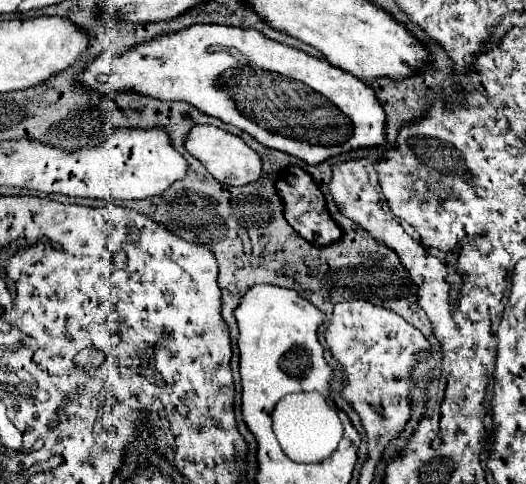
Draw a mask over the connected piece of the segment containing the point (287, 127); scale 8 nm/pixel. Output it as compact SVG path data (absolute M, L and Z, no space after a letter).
M192 25L180 33L162 35L142 43L124 55L104 51L86 67L78 81L98 93L136 91L162 101L192 103L202 113L246 131L258 143L294 155L308 165L320 165L330 157L386 143L386 113L370 85L342 69L336 69L326 59L318 59L294 47L272 41L256 29Z

